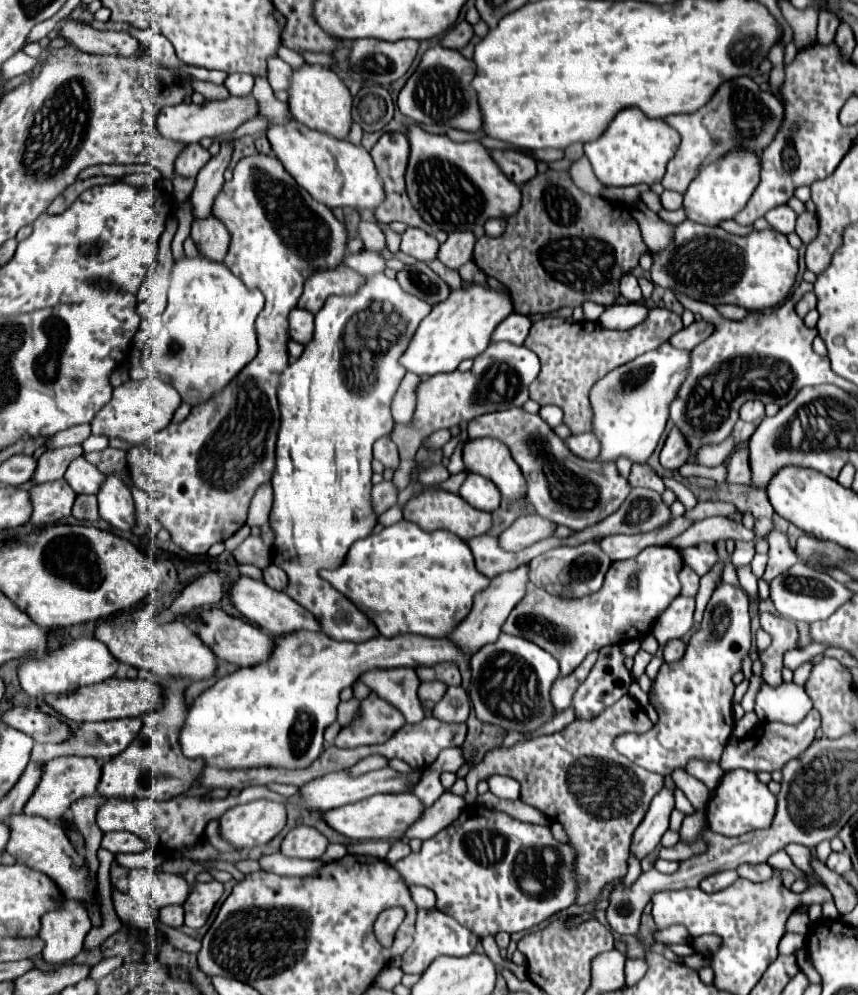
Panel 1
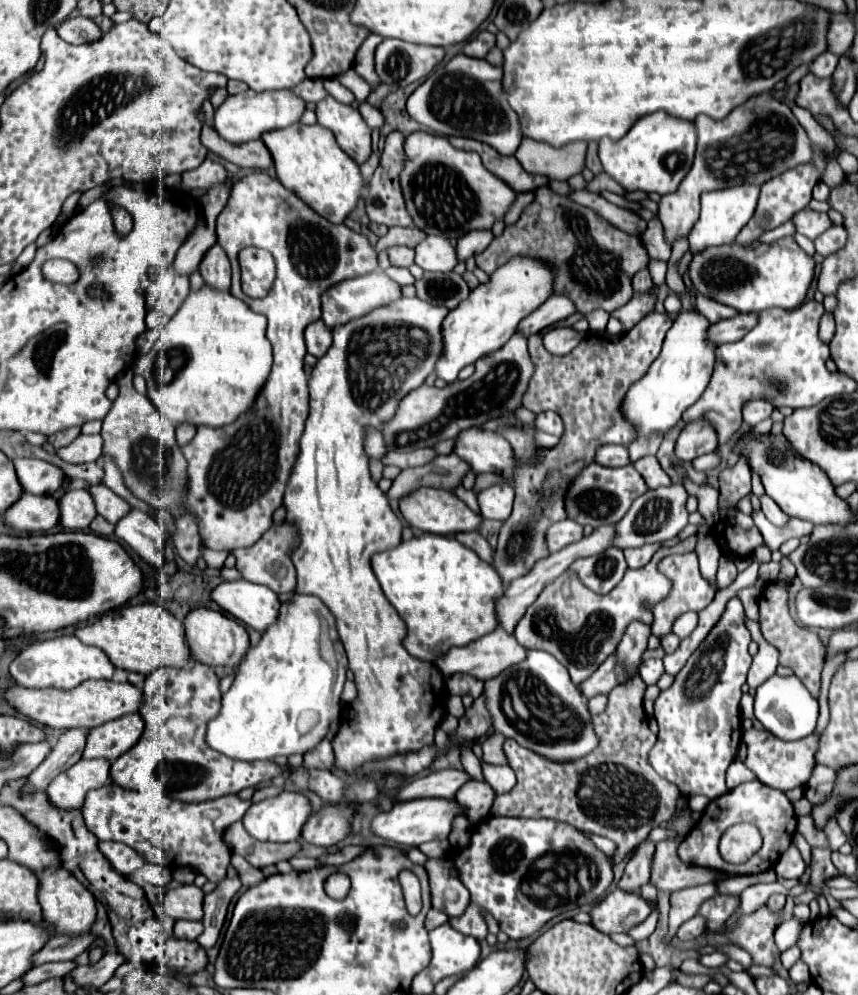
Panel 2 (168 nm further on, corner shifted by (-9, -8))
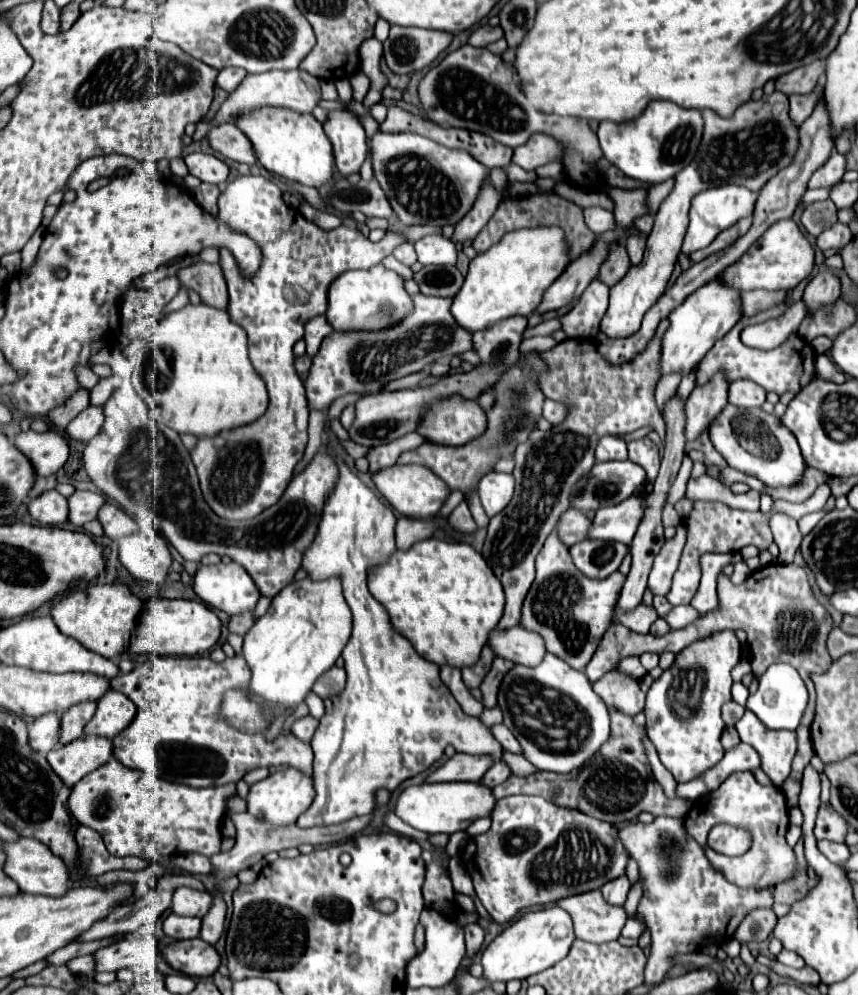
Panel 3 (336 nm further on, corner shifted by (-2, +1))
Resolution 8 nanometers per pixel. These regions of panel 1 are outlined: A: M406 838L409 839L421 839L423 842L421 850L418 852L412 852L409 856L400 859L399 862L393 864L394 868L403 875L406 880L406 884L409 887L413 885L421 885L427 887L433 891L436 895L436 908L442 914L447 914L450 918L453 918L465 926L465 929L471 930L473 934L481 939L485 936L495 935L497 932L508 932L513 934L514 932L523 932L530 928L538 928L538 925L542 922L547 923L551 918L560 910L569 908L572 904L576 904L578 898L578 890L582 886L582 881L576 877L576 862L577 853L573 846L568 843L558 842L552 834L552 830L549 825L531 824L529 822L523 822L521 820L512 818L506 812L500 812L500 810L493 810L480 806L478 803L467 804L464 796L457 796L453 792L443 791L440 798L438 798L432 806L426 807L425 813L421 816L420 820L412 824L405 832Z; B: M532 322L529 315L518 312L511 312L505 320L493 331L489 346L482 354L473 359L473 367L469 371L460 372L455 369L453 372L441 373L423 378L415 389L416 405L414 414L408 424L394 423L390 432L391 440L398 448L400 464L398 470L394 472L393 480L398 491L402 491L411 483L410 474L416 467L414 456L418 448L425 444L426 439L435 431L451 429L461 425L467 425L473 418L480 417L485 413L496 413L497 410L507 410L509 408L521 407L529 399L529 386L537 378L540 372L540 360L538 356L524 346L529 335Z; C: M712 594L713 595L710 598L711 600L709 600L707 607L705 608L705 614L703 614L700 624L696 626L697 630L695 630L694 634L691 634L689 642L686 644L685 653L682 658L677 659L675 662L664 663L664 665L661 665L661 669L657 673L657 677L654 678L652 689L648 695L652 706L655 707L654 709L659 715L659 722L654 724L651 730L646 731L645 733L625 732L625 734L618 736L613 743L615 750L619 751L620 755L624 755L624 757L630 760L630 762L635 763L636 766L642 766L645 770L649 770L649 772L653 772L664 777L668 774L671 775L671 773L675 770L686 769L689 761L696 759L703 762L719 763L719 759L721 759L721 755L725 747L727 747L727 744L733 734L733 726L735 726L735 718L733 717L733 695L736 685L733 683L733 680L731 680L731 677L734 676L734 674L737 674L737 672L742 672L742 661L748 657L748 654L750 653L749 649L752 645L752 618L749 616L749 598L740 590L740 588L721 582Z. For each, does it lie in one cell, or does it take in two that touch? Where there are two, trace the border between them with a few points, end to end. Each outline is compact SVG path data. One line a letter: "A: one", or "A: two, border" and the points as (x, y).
A: two, border (467, 804), (448, 825), (423, 841)
B: two, border (492, 341), (506, 340), (517, 345), (523, 345)
C: one

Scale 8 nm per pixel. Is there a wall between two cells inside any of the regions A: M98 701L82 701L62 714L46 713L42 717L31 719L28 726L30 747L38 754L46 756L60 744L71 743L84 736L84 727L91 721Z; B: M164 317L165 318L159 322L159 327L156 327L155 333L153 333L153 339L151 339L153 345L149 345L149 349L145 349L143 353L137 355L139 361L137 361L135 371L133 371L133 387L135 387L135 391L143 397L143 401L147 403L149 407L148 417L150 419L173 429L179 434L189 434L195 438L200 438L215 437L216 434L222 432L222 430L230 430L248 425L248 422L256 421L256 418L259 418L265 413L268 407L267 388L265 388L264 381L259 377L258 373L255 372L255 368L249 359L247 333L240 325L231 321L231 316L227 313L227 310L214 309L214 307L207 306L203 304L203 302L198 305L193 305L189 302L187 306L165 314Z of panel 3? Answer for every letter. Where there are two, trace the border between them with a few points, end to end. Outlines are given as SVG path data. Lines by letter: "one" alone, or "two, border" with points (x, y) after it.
A: two, border (60, 714), (59, 729), (60, 743)
B: one

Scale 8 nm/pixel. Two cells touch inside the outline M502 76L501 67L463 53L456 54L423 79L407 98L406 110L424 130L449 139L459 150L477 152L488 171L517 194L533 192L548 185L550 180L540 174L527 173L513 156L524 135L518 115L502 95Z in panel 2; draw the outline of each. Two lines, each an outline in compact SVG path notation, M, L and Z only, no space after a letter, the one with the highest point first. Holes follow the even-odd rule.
M463 53L456 54L423 79L424 82L407 98L406 110L433 135L447 139L470 138L492 146L503 156L514 155L524 135L518 115L502 95L502 76L501 67Z
M450 137L449 142L459 150L477 152L488 171L506 182L517 194L533 192L550 181L543 175L527 173L515 156L503 156L484 142L464 137Z

